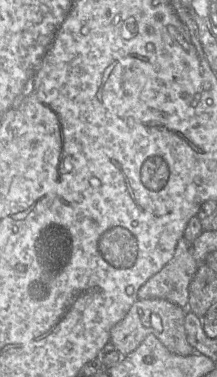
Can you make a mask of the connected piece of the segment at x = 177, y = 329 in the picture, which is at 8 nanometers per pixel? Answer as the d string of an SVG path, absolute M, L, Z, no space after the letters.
M164 299L136 300L126 315L110 330L110 342L123 357L133 352L148 336L154 335L173 354L189 356L195 352L188 343L184 328L186 309Z

